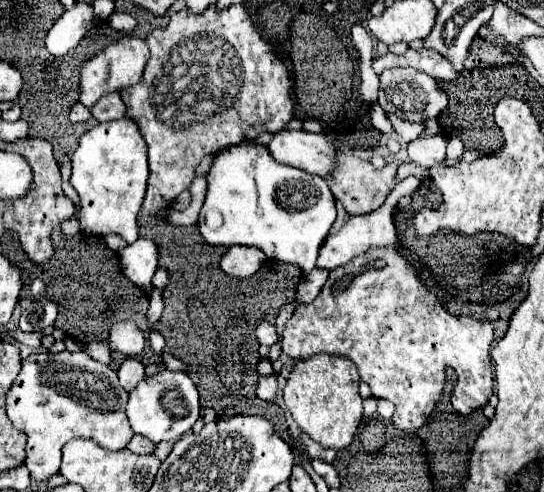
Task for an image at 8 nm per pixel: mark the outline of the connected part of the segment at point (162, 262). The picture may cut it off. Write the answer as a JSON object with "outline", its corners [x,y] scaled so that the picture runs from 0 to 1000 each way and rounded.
{"outline":[[[272,431],[254,435],[254,467],[261,484],[279,488],[290,500],[290,541],[309,553],[309,581],[298,593],[301,606],[301,638],[283,659],[283,667],[305,687],[301,715],[316,724],[335,724],[335,732],[346,740],[346,760],[357,772],[364,797],[368,797],[368,817],[371,825],[386,825],[397,833],[401,850],[423,850],[434,841],[474,841],[482,850],[500,854],[511,866],[511,882],[540,907],[540,894],[529,878],[522,837],[511,833],[511,846],[496,846],[496,825],[500,817],[482,817],[471,805],[471,740],[478,736],[474,720],[474,687],[471,687],[471,663],[482,650],[504,654],[515,626],[529,614],[540,610],[540,585],[555,569],[555,549],[540,537],[526,533],[507,533],[507,528],[489,528],[478,549],[463,565],[426,565],[412,553],[404,553],[404,520],[415,512],[412,500],[390,500],[379,496],[368,480],[364,459],[316,459],[301,443],[290,443]]]}

